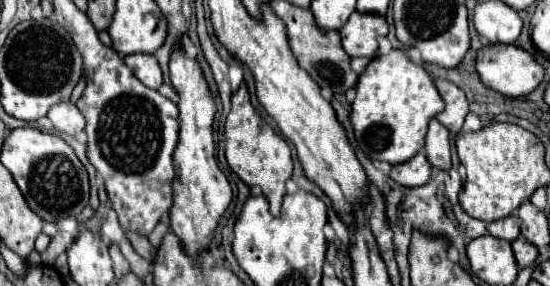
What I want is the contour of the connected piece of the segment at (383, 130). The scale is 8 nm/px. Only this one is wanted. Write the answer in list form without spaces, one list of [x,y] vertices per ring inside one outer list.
[[[391,49],[387,55],[377,55],[375,59],[371,59],[371,63],[361,73],[355,89],[357,89],[357,97],[351,105],[351,123],[355,129],[355,139],[357,139],[359,147],[367,153],[369,159],[387,161],[391,165],[405,163],[407,159],[411,159],[413,155],[417,155],[423,149],[429,121],[437,113],[441,113],[445,107],[445,103],[435,87],[435,81],[429,77],[429,73],[421,65],[413,63],[407,57],[405,49]]]

